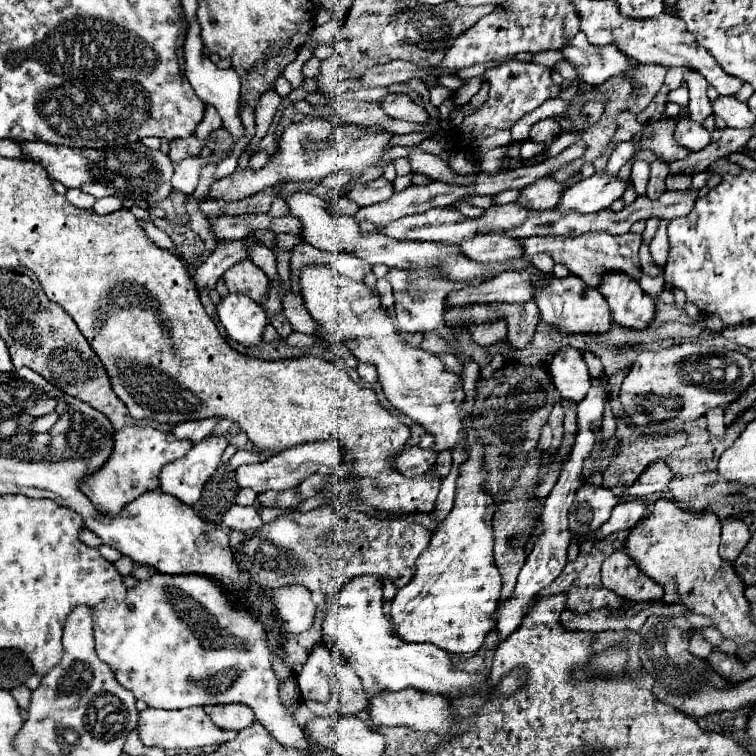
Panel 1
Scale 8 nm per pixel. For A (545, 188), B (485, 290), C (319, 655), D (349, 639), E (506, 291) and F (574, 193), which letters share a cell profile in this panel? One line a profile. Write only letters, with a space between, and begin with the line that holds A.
A
B E
C
D
F

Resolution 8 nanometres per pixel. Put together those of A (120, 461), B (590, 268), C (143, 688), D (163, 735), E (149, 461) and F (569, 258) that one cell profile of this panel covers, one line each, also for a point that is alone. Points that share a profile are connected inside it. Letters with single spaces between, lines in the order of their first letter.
A E
B F
C
D

